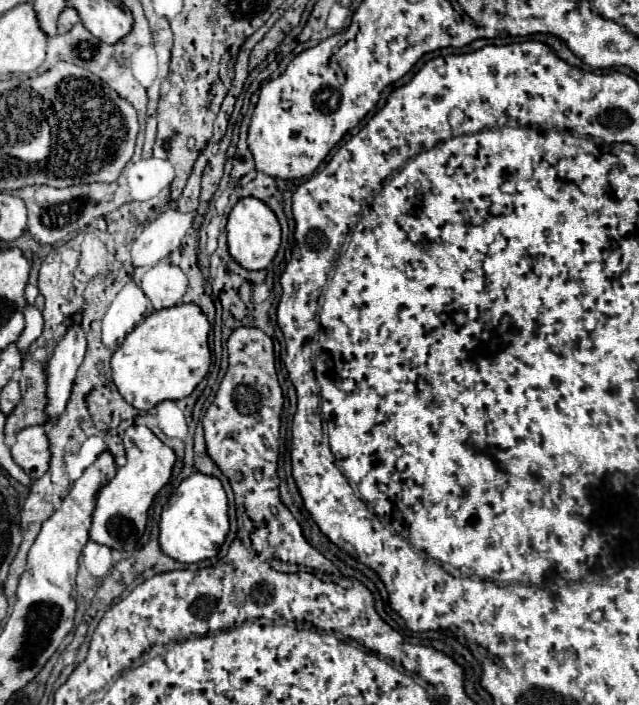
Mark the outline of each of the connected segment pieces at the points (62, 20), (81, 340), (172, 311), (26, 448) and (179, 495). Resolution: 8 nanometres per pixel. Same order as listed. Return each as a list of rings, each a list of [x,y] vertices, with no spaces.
[[[65,8],[65,10],[61,12],[61,16],[59,16],[59,22],[57,22],[59,34],[69,32],[79,20],[81,20],[81,18],[77,18],[77,10],[69,10],[69,8]]]
[[[73,324],[63,340],[57,344],[53,356],[47,362],[47,406],[45,414],[51,424],[63,414],[65,404],[71,394],[71,386],[77,374],[77,368],[85,356],[85,334],[79,324]]]
[[[177,304],[155,310],[139,326],[135,326],[111,358],[113,382],[125,402],[147,412],[163,400],[189,396],[211,366],[211,352],[207,344],[209,328],[207,316],[197,304]]]
[[[29,426],[17,434],[13,460],[31,476],[39,478],[49,466],[49,440],[43,426]]]
[[[195,472],[179,484],[179,488],[163,506],[159,520],[159,546],[169,558],[183,564],[193,564],[217,556],[227,532],[227,496],[221,482],[213,476]]]

